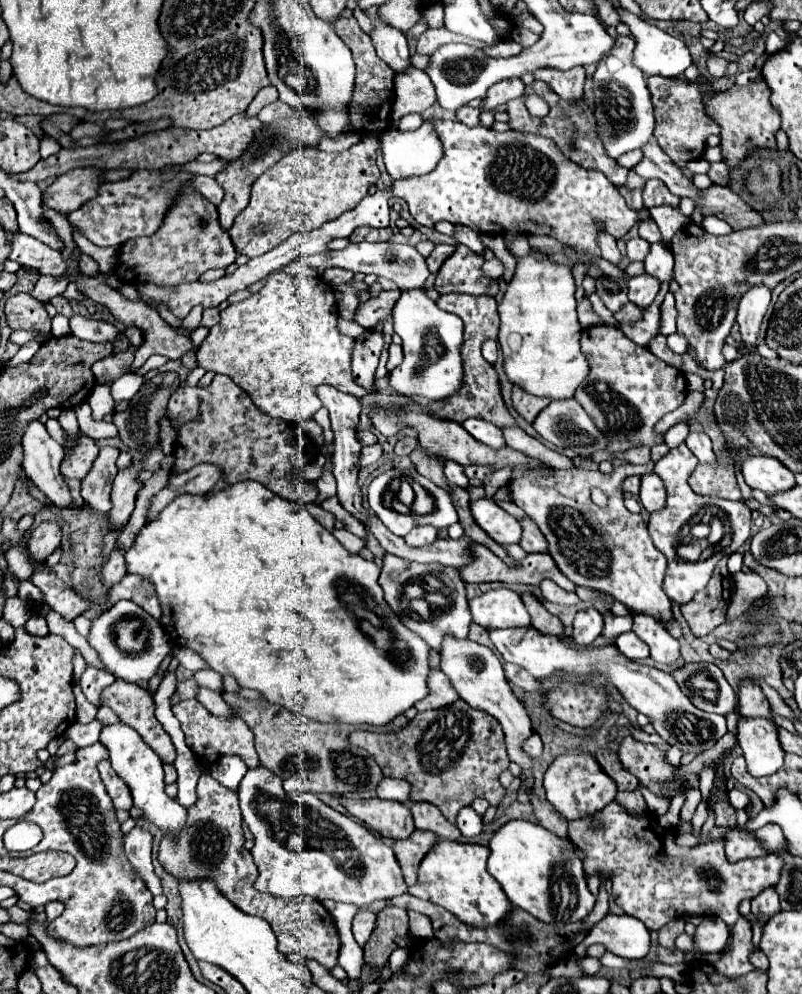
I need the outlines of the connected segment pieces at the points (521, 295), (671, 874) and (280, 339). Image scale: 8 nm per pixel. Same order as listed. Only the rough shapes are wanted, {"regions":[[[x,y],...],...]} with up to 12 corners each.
{"regions":[[[531,248],[497,308],[513,384],[571,398],[589,372],[571,266]],[[615,800],[569,822],[585,874],[649,930],[691,914],[729,928],[783,860],[679,846]],[[285,270],[197,348],[269,416],[363,398],[333,288]]]}

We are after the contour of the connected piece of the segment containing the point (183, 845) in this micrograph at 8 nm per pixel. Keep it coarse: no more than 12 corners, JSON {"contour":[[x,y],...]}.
{"contour":[[211,776],[175,846],[173,876],[213,876],[245,914],[265,918],[283,954],[331,970],[339,936],[309,896],[261,894],[235,790]]}

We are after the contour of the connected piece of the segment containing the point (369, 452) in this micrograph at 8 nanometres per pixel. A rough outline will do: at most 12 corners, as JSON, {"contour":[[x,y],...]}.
{"contour":[[363,446],[359,466],[371,466],[381,458],[381,446]]}

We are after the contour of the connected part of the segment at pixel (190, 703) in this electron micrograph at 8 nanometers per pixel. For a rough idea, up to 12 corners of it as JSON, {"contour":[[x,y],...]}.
{"contour":[[199,700],[173,704],[187,746],[205,764],[239,754],[259,764],[253,732]]}

